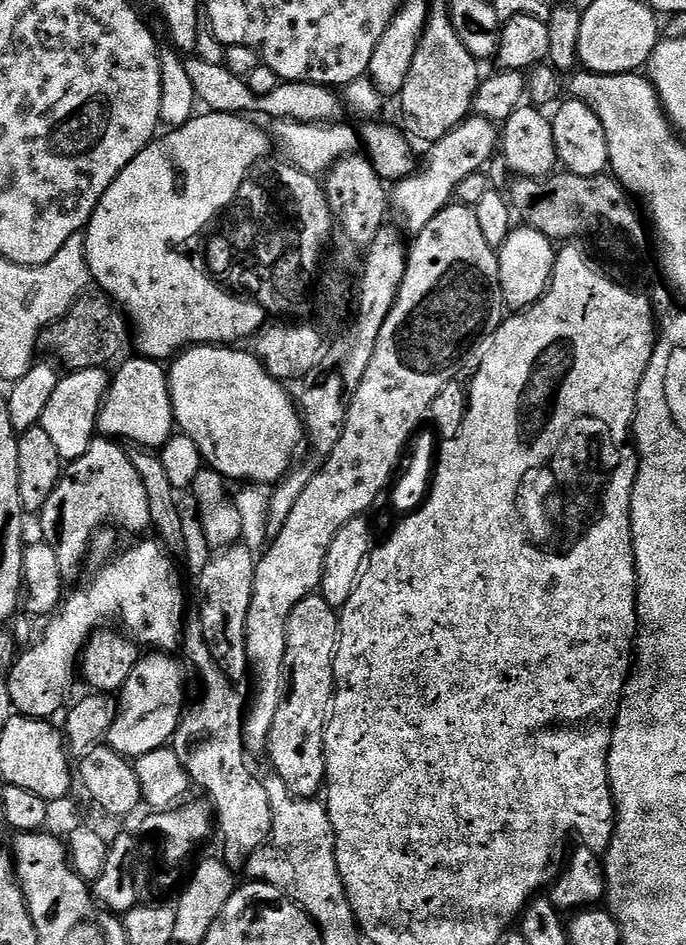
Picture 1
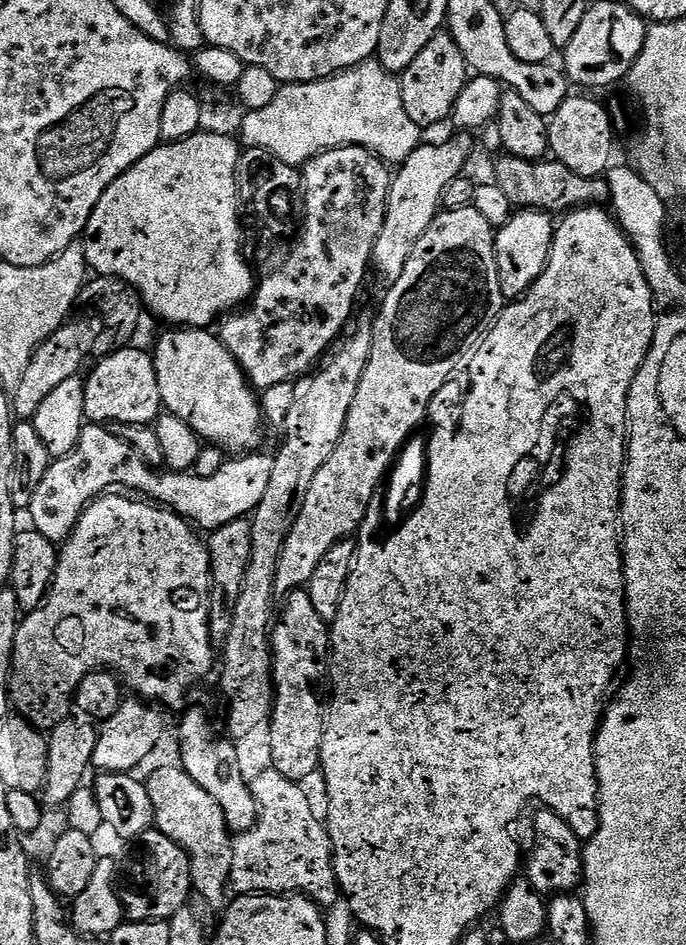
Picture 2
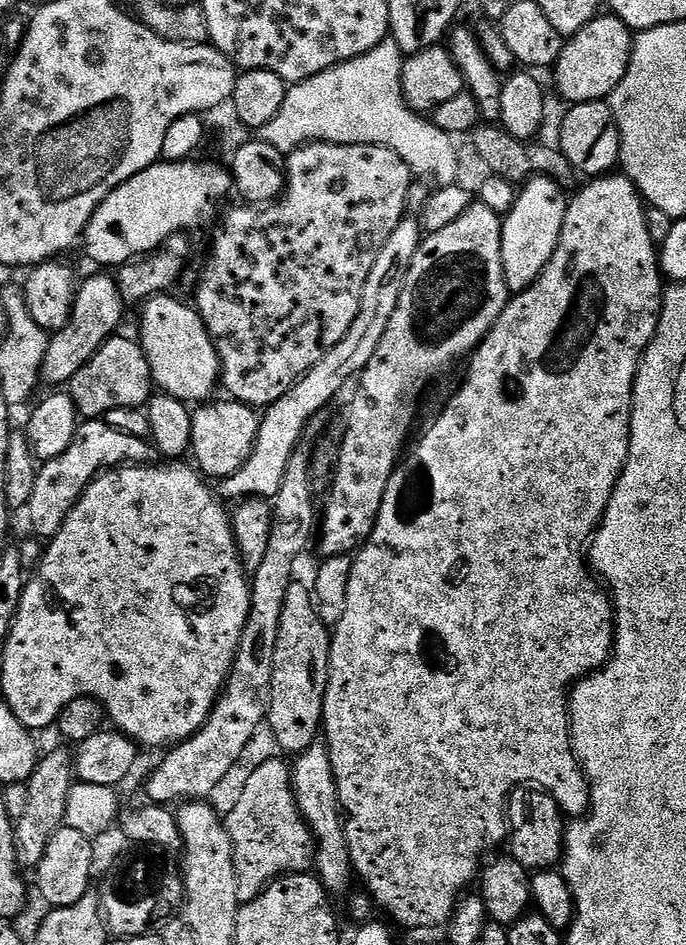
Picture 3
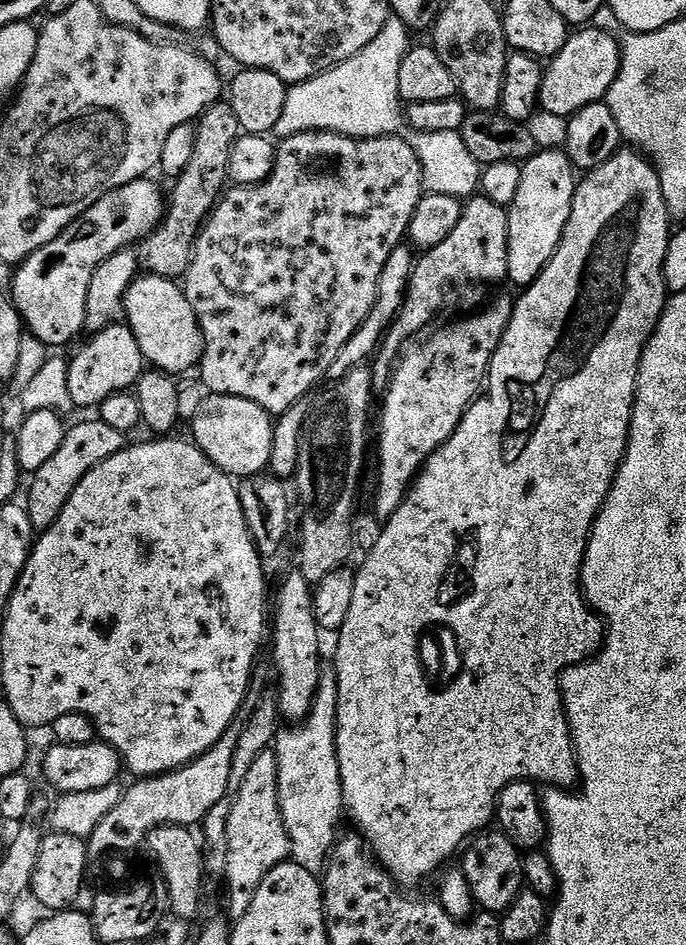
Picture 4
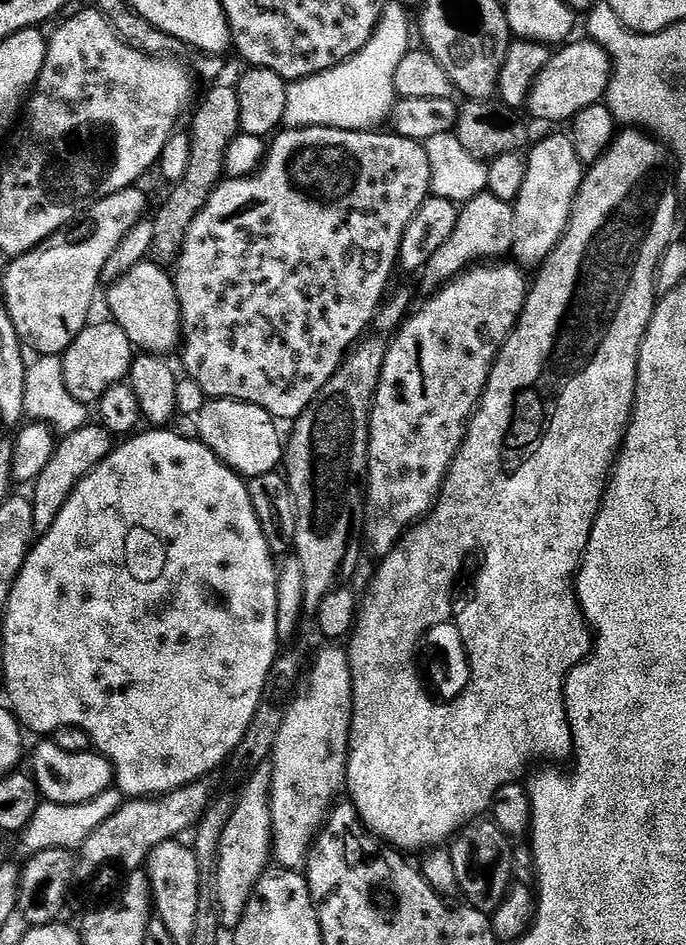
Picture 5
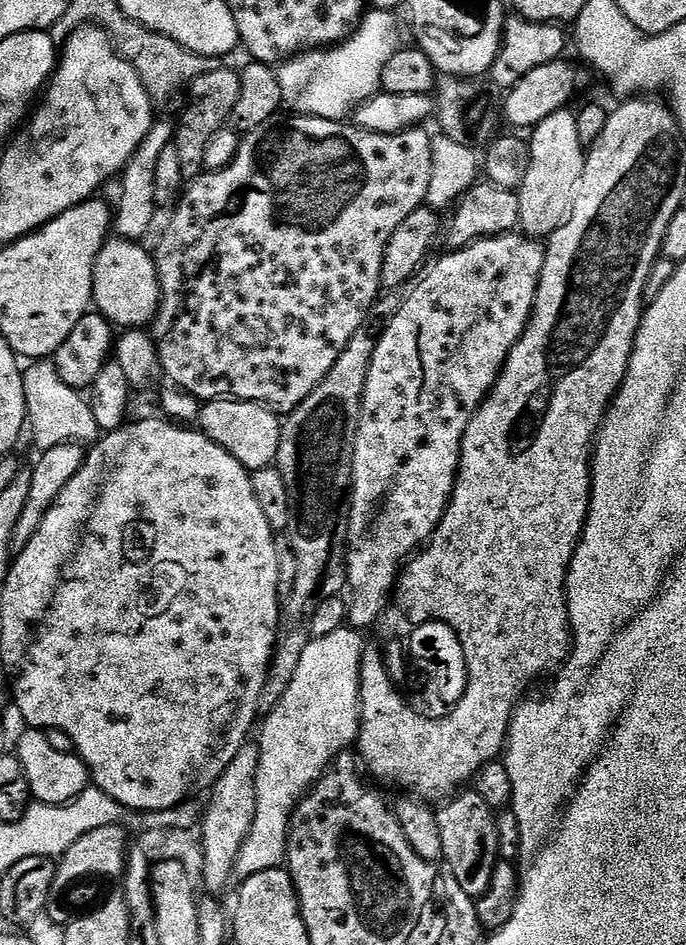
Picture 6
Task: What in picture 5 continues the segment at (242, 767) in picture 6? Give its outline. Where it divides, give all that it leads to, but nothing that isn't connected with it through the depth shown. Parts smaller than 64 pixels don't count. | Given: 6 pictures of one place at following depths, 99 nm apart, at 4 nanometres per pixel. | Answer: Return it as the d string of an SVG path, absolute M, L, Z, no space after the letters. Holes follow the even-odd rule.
M265 762L258 765L243 788L244 797L240 801L235 801L232 816L226 822L225 830L222 831L220 854L217 858L216 898L222 928L235 929L242 918L248 899L256 888L256 883L270 868L272 851L271 763Z

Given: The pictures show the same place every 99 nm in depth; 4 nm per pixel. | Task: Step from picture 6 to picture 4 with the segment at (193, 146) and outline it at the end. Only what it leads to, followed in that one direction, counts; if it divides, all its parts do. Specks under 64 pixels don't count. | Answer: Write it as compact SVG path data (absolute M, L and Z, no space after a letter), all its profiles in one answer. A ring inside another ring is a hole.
M227 101L212 104L197 121L194 150L188 166L179 175L159 226L137 245L138 266L145 275L181 279L192 260L192 251L209 213L216 207L228 184L230 152L241 135L240 124Z

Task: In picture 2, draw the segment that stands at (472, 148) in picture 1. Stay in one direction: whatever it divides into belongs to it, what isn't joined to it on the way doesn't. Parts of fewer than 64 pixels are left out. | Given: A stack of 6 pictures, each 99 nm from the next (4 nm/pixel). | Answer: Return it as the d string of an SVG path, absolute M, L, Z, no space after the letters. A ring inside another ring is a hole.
M459 142L449 144L422 144L416 152L407 160L393 177L392 192L388 199L387 218L383 224L383 229L379 234L379 240L375 243L375 254L373 256L374 272L380 279L390 283L390 286L397 285L400 281L409 258L412 257L413 250L417 242L426 234L426 230L434 222L434 218L440 215L442 205L446 200L446 193L450 185L462 176L465 171L464 163L468 160L468 148Z

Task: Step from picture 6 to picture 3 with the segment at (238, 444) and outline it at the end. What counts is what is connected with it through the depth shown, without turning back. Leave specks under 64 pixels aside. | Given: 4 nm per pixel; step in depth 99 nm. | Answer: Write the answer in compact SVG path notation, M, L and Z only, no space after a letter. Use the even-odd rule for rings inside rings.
M223 398L220 402L215 400L199 405L192 415L192 455L199 471L207 477L223 477L229 471L236 471L241 463L248 459L256 444L257 430L259 428L259 415L255 409L240 401Z

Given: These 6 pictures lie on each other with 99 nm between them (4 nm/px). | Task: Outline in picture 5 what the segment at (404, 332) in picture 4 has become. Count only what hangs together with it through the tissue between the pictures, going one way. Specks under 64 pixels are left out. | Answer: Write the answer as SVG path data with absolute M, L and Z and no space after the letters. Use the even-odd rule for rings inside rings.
M487 190L478 194L459 209L453 234L430 257L422 269L422 275L428 280L447 282L477 262L492 262L507 257L514 246L515 225L516 210L511 203L496 198Z

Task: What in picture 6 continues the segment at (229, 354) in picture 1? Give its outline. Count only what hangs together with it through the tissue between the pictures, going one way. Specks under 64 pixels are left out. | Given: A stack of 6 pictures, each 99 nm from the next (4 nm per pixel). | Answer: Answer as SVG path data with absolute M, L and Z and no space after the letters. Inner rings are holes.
M121 238L109 239L108 243L105 244L104 249L98 254L96 259L96 265L94 266L94 278L92 279L92 299L94 301L95 307L98 309L100 315L105 316L108 323L115 326L120 330L140 330L145 326L151 325L156 319L156 313L160 310L160 276L156 273L156 261L154 259L153 253L148 252L139 243L133 242L131 240L125 240Z

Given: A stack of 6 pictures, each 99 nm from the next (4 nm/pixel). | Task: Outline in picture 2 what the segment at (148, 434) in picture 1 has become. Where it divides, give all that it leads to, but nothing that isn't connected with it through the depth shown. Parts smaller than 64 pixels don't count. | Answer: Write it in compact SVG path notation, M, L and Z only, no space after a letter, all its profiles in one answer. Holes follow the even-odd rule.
M137 346L117 347L84 380L84 415L91 423L111 426L117 424L151 424L162 415L162 401L156 362Z

